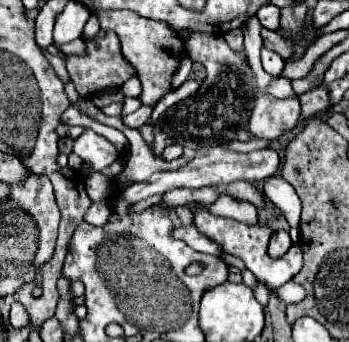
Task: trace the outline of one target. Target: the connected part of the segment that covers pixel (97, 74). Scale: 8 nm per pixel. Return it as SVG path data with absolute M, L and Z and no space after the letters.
M100 30L100 34L96 38L84 40L84 42L86 42L86 54L84 56L68 56L68 60L66 60L68 74L74 80L76 90L82 98L92 98L100 92L114 90L114 88L122 86L128 78L136 76L136 70L122 58L116 32Z

